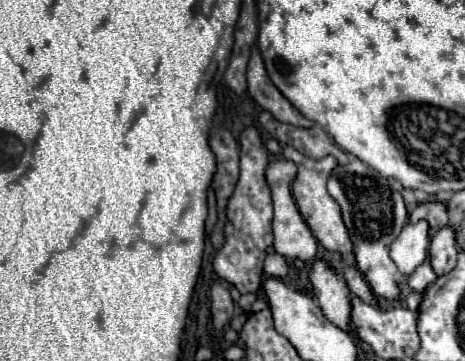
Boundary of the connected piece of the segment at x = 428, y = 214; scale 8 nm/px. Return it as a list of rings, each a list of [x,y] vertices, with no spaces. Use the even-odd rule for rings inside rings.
[[[423,202],[423,204],[419,204],[411,212],[411,222],[417,222],[417,220],[427,220],[429,226],[435,228],[435,230],[443,228],[449,222],[447,204],[443,204],[443,202]]]

